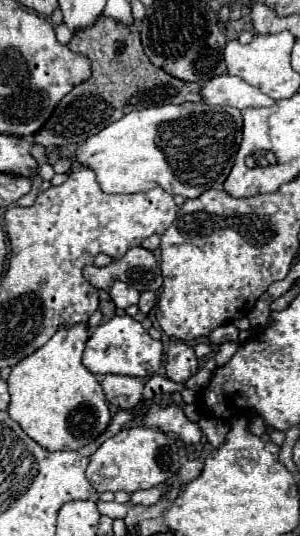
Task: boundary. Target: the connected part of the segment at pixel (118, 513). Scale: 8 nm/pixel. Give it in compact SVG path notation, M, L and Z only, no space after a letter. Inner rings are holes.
M97 502L97 508L99 508L99 512L101 512L103 516L109 516L109 518L113 518L113 520L125 518L125 514L127 514L127 506L117 504L117 502Z

